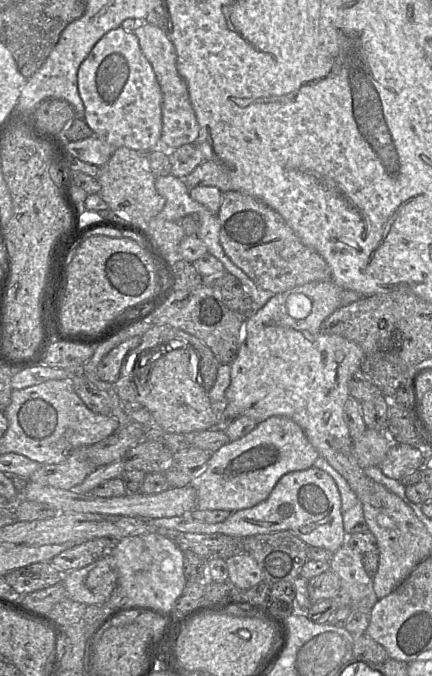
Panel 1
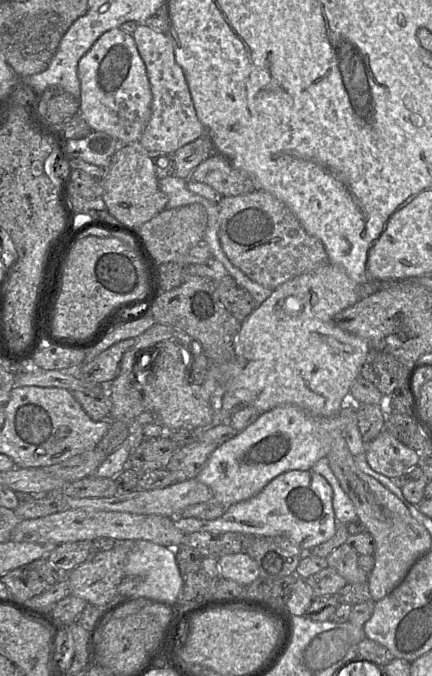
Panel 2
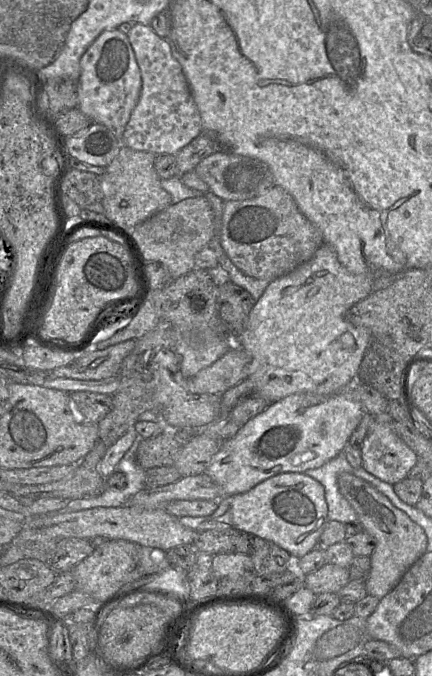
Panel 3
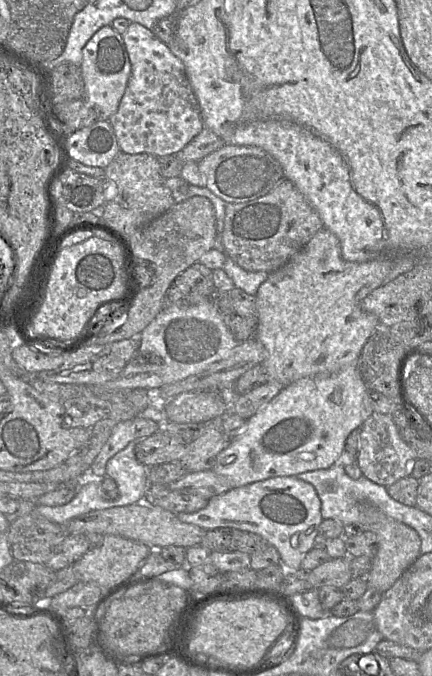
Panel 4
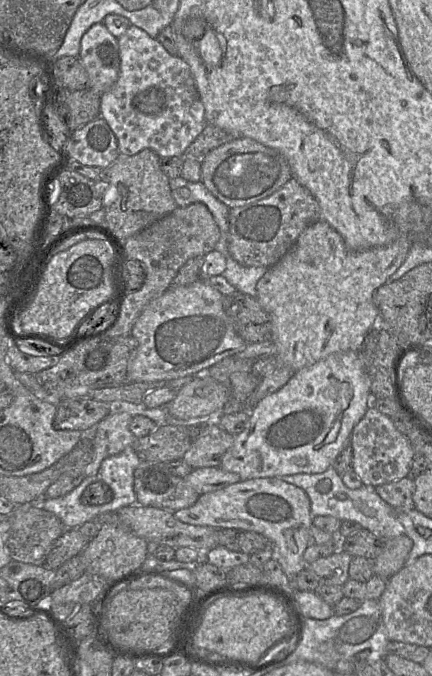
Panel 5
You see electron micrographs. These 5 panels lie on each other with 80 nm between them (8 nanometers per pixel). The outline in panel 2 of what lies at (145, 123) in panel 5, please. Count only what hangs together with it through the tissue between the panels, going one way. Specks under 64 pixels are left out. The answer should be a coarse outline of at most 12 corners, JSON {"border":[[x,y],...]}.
{"border":[[167,34],[132,36],[152,93],[138,143],[174,154],[203,136]]}

